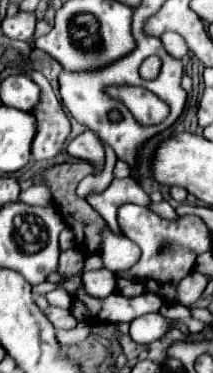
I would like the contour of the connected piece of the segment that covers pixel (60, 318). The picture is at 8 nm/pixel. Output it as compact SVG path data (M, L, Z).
M49 306L49 308L45 310L45 314L47 314L47 318L53 322L55 328L75 328L75 326L77 326L77 320L75 320L75 316L71 314L71 310L63 310L63 308L53 308L53 306Z

